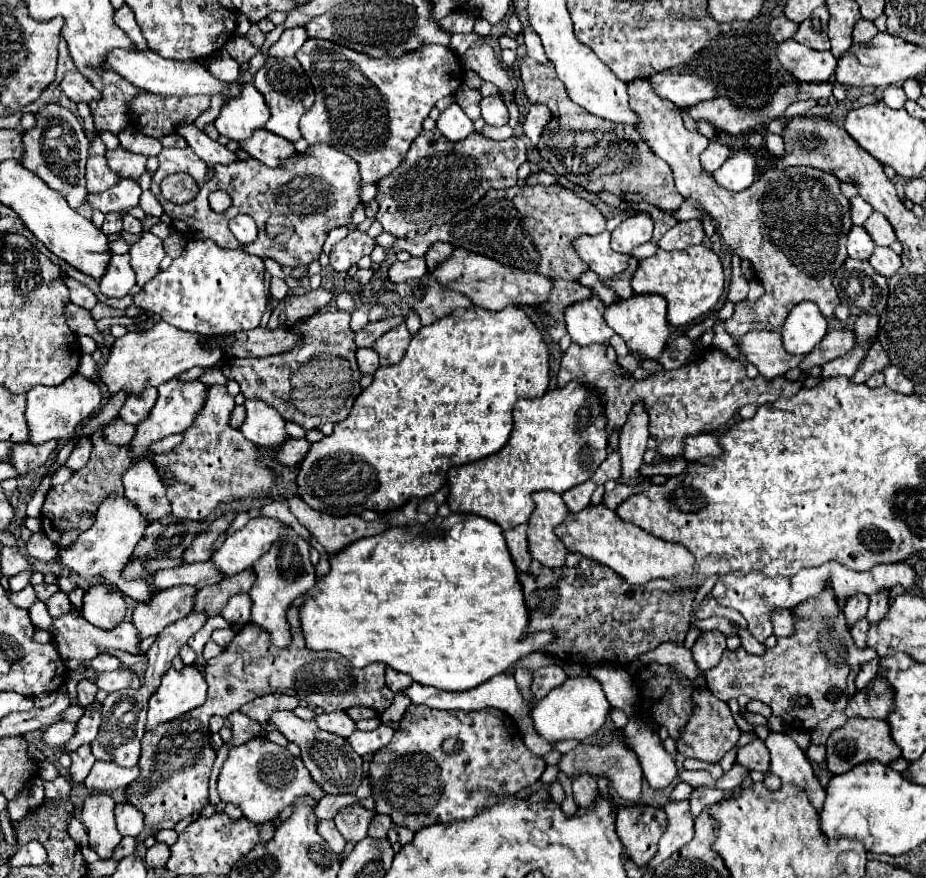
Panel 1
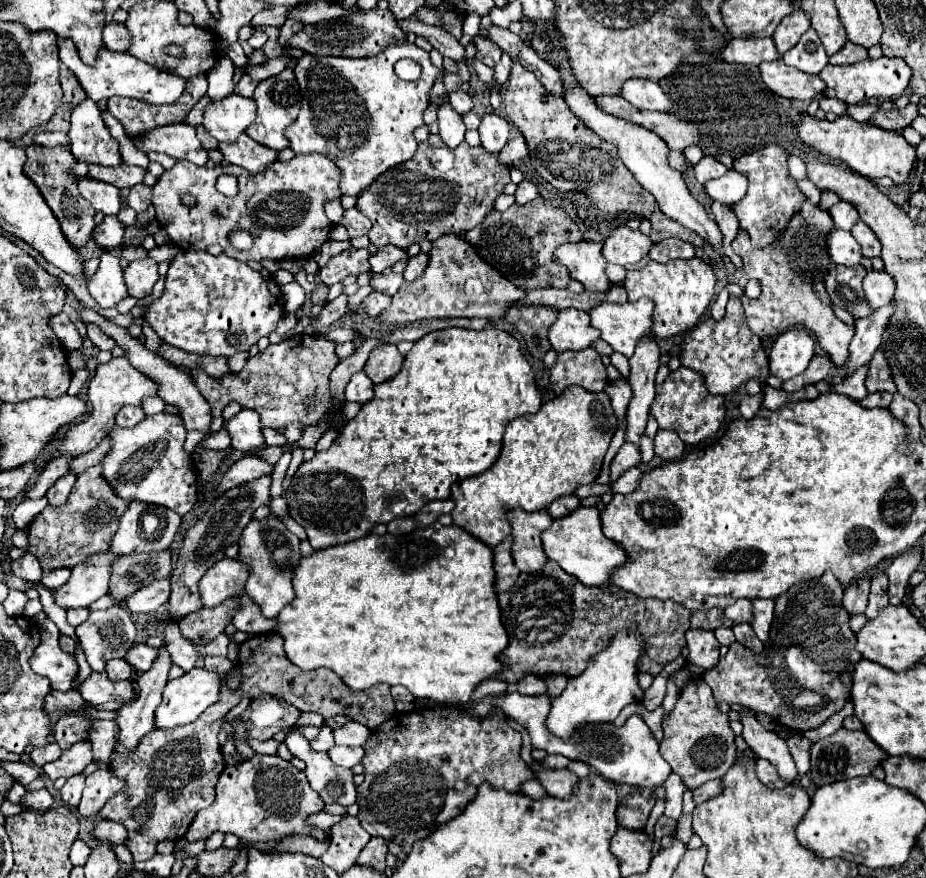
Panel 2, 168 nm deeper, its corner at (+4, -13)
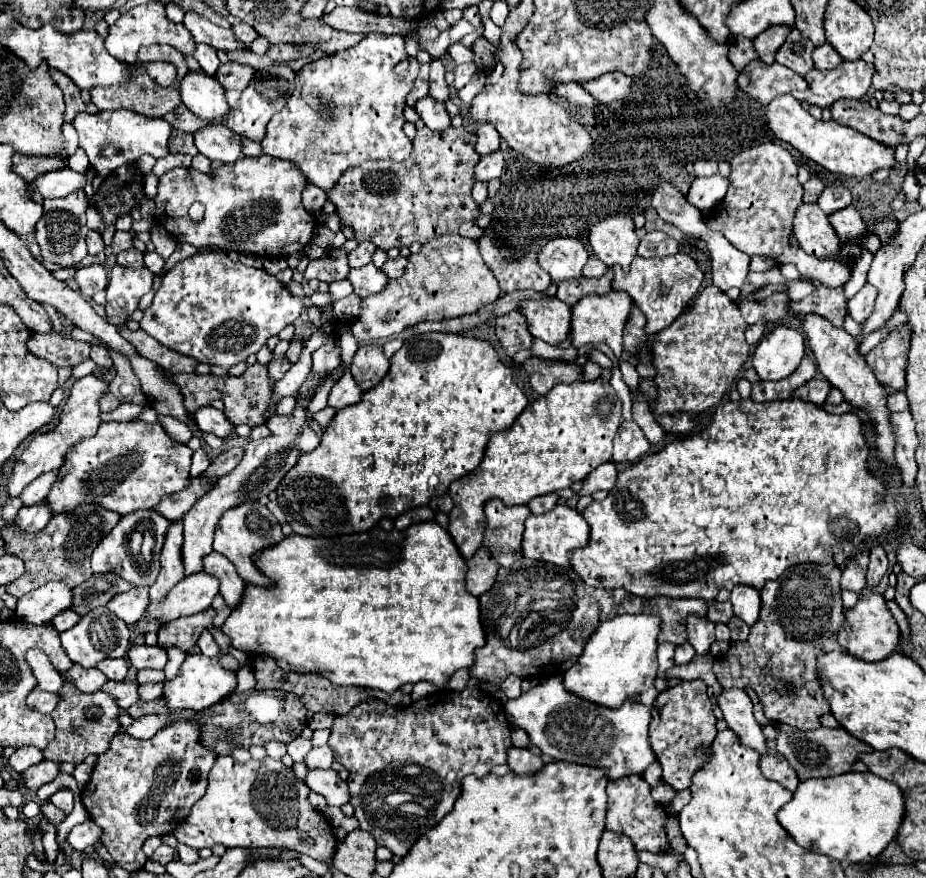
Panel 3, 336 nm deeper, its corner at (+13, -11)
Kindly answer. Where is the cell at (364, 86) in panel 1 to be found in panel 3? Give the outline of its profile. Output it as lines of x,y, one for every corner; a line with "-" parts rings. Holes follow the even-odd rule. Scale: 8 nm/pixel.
368,34
360,44
336,52
332,56
308,62
304,68
296,72
296,88
284,106
270,122
266,130
266,138
262,140
264,154
292,160
300,166
302,174
310,180
310,184
322,188
324,192
332,190
338,178
362,162
368,160
394,160
402,162
412,152
412,140
404,134
404,108
406,96
414,86
418,76
420,62
416,56
408,56
404,48
404,36
388,36
388,34
-
410,58
410,70
404,78
396,78
390,70
398,60

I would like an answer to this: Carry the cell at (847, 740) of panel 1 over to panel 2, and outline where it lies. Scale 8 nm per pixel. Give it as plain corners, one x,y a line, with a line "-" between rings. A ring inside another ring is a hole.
839,728
835,734
819,742
813,742
809,754
811,754
811,778
815,786
825,786
855,776
867,776
873,772
875,766
879,766
887,758
887,754
865,732
851,732
845,728

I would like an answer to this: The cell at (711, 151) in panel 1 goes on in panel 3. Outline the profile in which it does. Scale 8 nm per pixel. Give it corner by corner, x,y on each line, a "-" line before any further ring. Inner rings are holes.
696,160
694,162
694,174
696,176
714,176
714,174
718,174
718,162
714,162
714,160

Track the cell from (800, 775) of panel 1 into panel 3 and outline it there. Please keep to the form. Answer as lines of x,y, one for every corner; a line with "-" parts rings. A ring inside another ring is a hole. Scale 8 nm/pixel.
740,688
724,690
718,698
718,706
724,714
724,720
728,722
728,728
734,730
734,734
740,738
742,746
748,746
748,748
756,750
760,756
766,756
768,740
762,732
762,726
752,716
750,696

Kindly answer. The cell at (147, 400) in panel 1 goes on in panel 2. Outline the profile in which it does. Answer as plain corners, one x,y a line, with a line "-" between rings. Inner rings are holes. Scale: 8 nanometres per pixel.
123,406
115,420
117,420
117,426
131,428
131,426
139,424
143,418
145,418
145,414
143,414
143,410
139,406

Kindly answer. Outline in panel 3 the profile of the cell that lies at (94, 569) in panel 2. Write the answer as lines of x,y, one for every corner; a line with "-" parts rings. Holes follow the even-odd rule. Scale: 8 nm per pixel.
48,582
22,596
14,610
18,620
30,624
48,624
58,612
72,606
72,588
66,582

